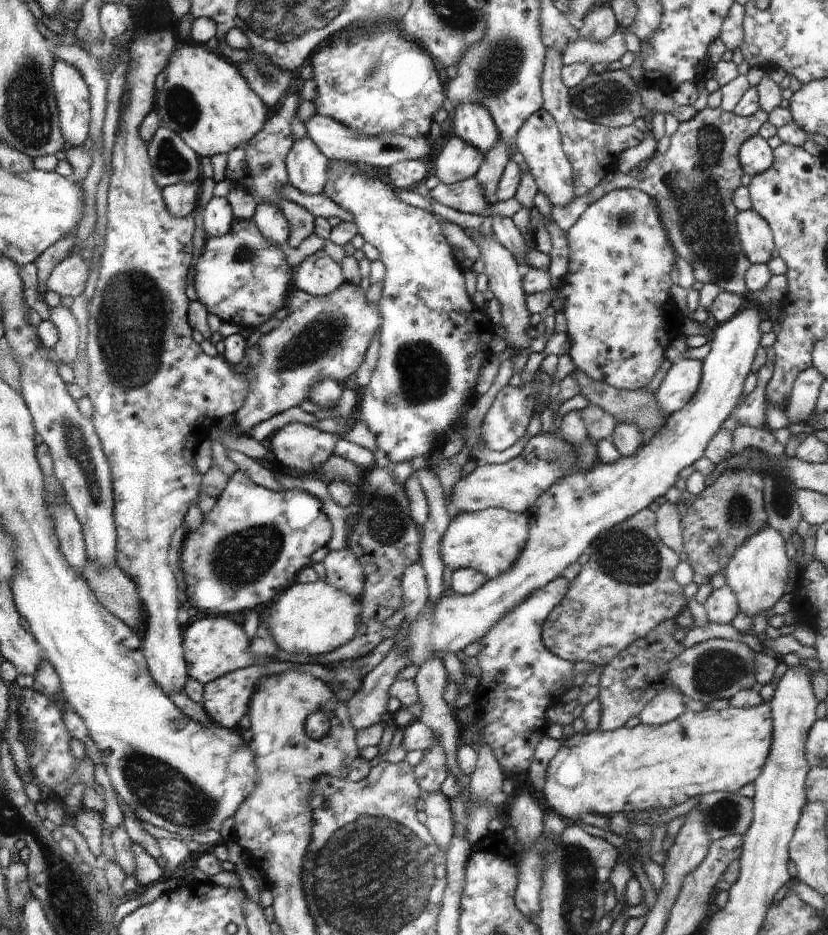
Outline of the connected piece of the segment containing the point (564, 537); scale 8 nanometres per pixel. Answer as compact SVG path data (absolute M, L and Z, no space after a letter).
M752 301L744 310L740 311L730 321L724 322L713 328L710 334L708 356L702 361L702 375L698 391L684 408L667 416L665 426L658 432L649 444L643 444L636 455L621 457L613 464L599 464L597 468L586 473L573 473L556 482L535 502L529 510L527 519L528 540L520 556L516 558L512 566L490 580L486 580L476 592L472 594L456 594L448 589L434 602L433 606L428 602L420 612L420 618L410 626L408 634L408 658L410 665L422 666L428 658L442 658L448 654L457 655L460 650L472 643L478 643L500 618L504 618L508 612L516 610L524 600L532 598L536 590L542 590L550 584L553 578L560 578L564 570L574 564L580 555L589 551L590 544L596 540L598 534L610 530L612 526L632 518L636 512L647 509L654 501L663 500L664 494L678 480L678 475L684 468L694 465L699 459L704 458L704 452L708 442L721 430L726 418L737 408L742 400L745 379L751 372L751 366L761 342L760 322L762 315Z

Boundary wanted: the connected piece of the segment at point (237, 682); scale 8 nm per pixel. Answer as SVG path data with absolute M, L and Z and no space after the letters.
M264 664L252 665L240 670L230 672L224 676L203 685L203 697L201 706L207 712L209 719L216 725L237 730L239 722L249 712L249 702L260 684L260 680L267 675Z

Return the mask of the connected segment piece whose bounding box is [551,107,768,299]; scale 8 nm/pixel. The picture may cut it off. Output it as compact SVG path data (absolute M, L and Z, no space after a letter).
M706 107L688 122L680 123L670 138L668 150L664 154L656 153L643 164L636 178L614 169L593 190L576 197L570 205L552 207L552 219L562 231L567 232L588 206L612 190L637 189L645 192L657 204L672 254L690 264L695 281L718 286L721 292L742 299L749 298L745 275L751 263L741 248L735 222L739 211L732 203L732 196L741 186L744 174L738 161L738 150L742 142L757 135L760 126L767 122L767 114L759 109L750 117L742 117L719 107Z

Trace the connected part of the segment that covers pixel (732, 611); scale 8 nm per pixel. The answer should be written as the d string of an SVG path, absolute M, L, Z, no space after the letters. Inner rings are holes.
M728 585L713 590L703 605L707 618L712 623L731 624L733 618L739 613L736 595Z

